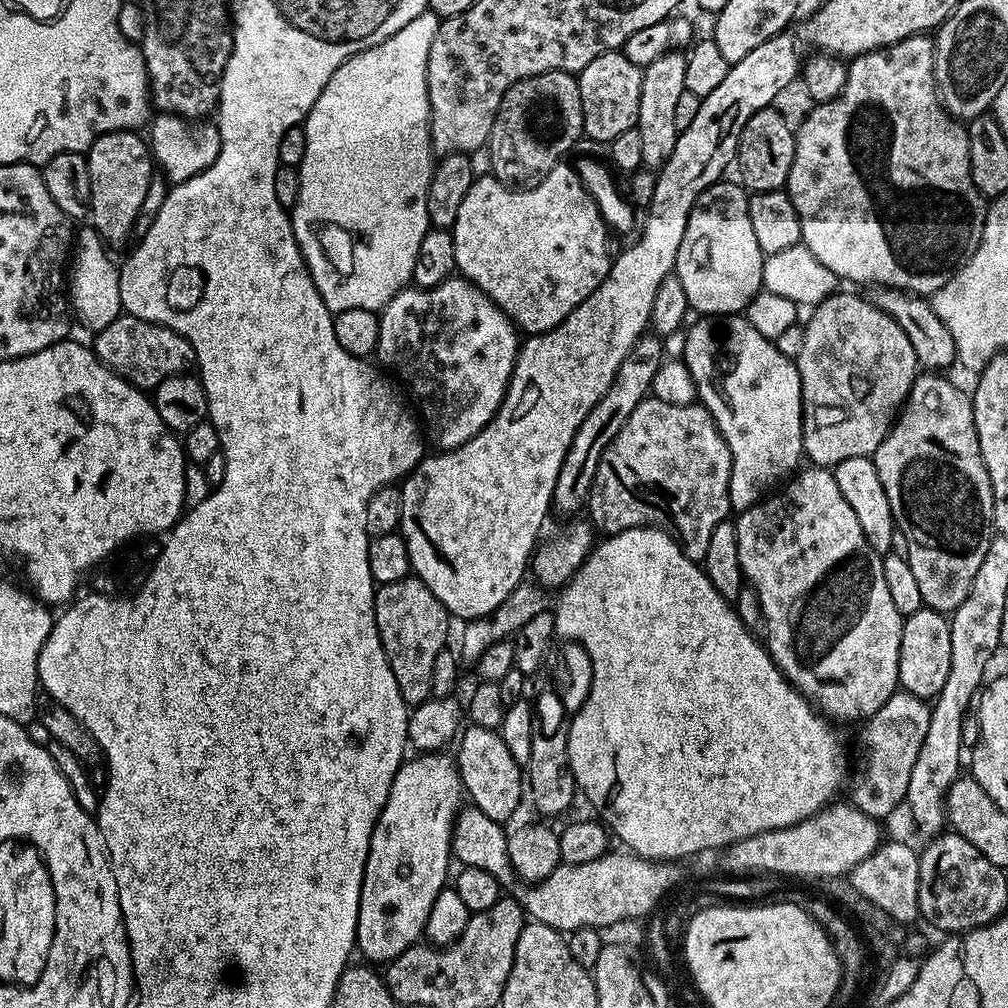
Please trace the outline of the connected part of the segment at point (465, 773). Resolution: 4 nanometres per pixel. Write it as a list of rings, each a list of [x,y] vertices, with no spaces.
[[[482,726],[465,727],[455,748],[456,769],[460,771],[460,780],[464,783],[467,799],[478,810],[482,810],[486,818],[507,822],[519,810],[520,799],[525,799],[526,780],[522,775],[522,765],[514,762],[514,757],[510,755],[506,742],[502,742],[499,731]]]

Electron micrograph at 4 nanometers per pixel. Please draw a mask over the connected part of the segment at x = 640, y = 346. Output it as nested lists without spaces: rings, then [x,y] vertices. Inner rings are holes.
[[[645,334],[636,341],[631,354],[622,362],[614,382],[606,390],[606,394],[602,394],[602,398],[590,410],[590,414],[586,414],[582,426],[578,426],[574,434],[572,445],[566,450],[566,458],[562,462],[562,470],[558,470],[558,482],[554,486],[552,495],[552,508],[555,511],[576,514],[579,513],[576,512],[579,508],[581,511],[587,505],[590,486],[598,470],[602,450],[610,446],[618,430],[622,430],[626,418],[634,414],[634,406],[638,406],[638,402],[642,402],[649,395],[652,379],[663,359],[665,354],[661,337]]]

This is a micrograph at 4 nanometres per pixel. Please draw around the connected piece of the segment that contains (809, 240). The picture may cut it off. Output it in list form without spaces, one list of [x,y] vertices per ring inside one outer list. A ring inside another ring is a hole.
[[[928,34],[911,36],[897,44],[889,44],[887,48],[878,48],[855,57],[848,64],[846,86],[842,94],[825,104],[809,107],[808,115],[794,132],[796,149],[794,162],[790,166],[790,174],[786,191],[794,202],[794,210],[800,219],[800,239],[803,244],[841,281],[853,280],[856,284],[879,286],[881,288],[897,288],[910,292],[913,296],[931,297],[956,273],[963,264],[978,250],[978,242],[982,242],[982,232],[988,214],[986,197],[977,190],[970,174],[970,142],[968,129],[952,113],[947,112],[940,102],[940,93],[936,90],[936,45]]]

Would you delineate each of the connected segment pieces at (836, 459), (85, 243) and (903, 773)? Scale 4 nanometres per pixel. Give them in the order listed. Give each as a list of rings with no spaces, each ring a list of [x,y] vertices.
[[[837,290],[828,296],[821,304],[815,305],[811,309],[812,317],[809,318],[808,324],[803,325],[804,337],[802,338],[802,354],[796,356],[796,369],[800,375],[800,393],[802,394],[802,438],[804,439],[804,456],[807,457],[813,465],[831,469],[837,464],[846,462],[846,458],[858,458],[859,456],[872,456],[878,450],[880,443],[888,436],[888,431],[904,406],[905,400],[908,399],[908,392],[912,384],[916,381],[918,375],[918,365],[914,346],[910,346],[910,338],[894,322],[892,316],[888,316],[881,310],[872,305],[871,299],[855,296],[852,292],[843,292]]]
[[[90,224],[80,227],[74,238],[66,295],[73,319],[95,334],[110,326],[122,314],[120,274],[119,267],[110,260],[99,232]]]
[[[897,690],[886,702],[886,706],[882,706],[882,710],[868,717],[863,725],[864,737],[860,740],[861,746],[868,753],[857,764],[855,761],[854,775],[850,780],[850,802],[855,808],[871,816],[885,818],[884,816],[890,815],[899,804],[901,807],[905,803],[910,786],[910,770],[914,770],[918,750],[922,750],[926,729],[930,726],[931,713],[929,701]]]

